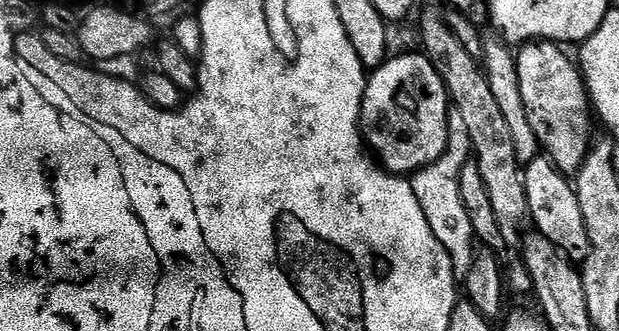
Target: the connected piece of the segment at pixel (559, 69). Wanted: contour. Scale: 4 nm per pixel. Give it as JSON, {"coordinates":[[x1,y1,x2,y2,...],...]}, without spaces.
{"coordinates":[[543,40,521,45,516,54,518,84,522,84,522,104,526,104,526,117,534,128,534,136,538,136,541,151,552,159,553,164,563,174,575,176,582,168,582,164,588,155,588,149,592,147,594,141,594,133,592,134,594,111,588,96,588,88,584,85,584,75,581,74,579,65,573,59,571,62,560,50,563,49,557,43]]}

